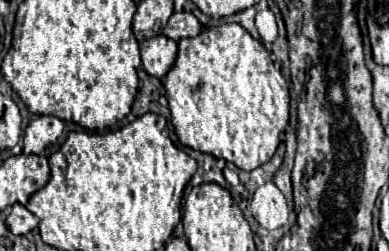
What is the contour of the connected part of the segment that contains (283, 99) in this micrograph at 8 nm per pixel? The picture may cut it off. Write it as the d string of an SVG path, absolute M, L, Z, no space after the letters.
M238 23L202 29L194 39L178 41L178 57L164 77L166 97L172 111L172 125L182 145L194 151L222 157L242 171L252 171L272 159L280 145L280 135L289 122L290 93L282 73L274 67L264 45Z

